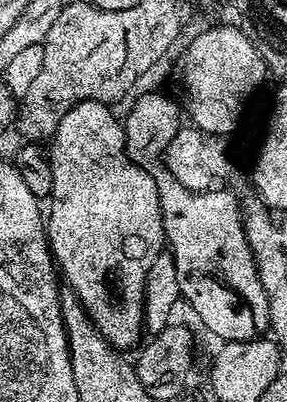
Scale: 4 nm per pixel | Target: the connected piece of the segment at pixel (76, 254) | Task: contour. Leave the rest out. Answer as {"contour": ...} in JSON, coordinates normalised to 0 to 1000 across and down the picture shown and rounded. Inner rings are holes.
{"contour":[[[293,249],[275,254],[233,284],[220,284],[220,303],[192,323],[178,343],[178,396],[185,400],[185,483],[164,507],[164,595],[171,600],[171,624],[181,627],[195,664],[209,684],[233,704],[237,724],[258,726],[275,741],[275,751],[296,766],[296,779],[310,784],[310,799],[324,806],[328,821],[362,841],[383,861],[408,871],[439,871],[477,843],[488,848],[505,813],[509,769],[505,769],[505,694],[512,672],[547,629],[564,624],[568,600],[575,595],[575,567],[561,560],[561,505],[547,465],[533,450],[530,435],[505,428],[474,408],[467,391],[443,376],[436,361],[436,321],[425,301],[394,281],[397,271],[376,259],[352,259],[341,249]]]}

